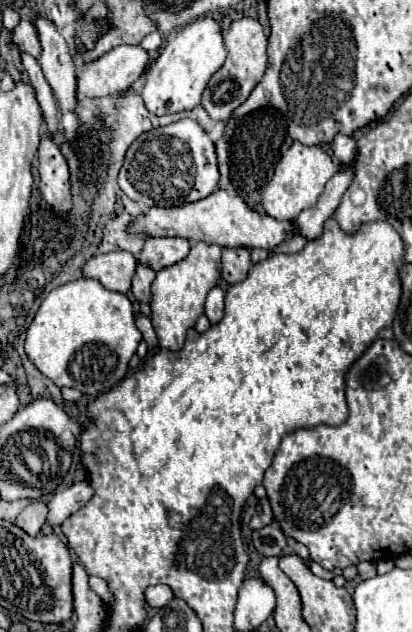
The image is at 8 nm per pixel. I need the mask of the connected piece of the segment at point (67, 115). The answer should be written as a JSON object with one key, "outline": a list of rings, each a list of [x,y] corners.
{"outline":[[[36,16],[34,20],[34,26],[38,28],[38,34],[40,34],[40,44],[42,44],[42,56],[38,58],[38,64],[42,66],[42,72],[54,92],[54,98],[58,102],[58,110],[60,110],[60,126],[64,130],[64,138],[68,144],[74,144],[76,140],[76,134],[78,134],[78,112],[76,112],[76,106],[78,106],[78,100],[76,100],[76,66],[74,66],[74,52],[68,48],[66,40],[60,36],[60,32],[56,30],[56,26],[46,20],[46,18],[40,18]]]}

